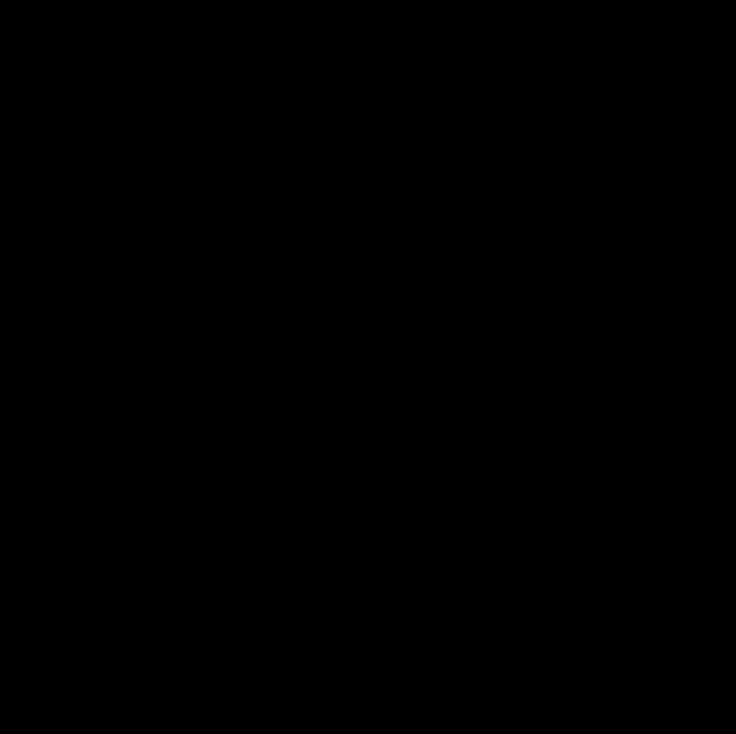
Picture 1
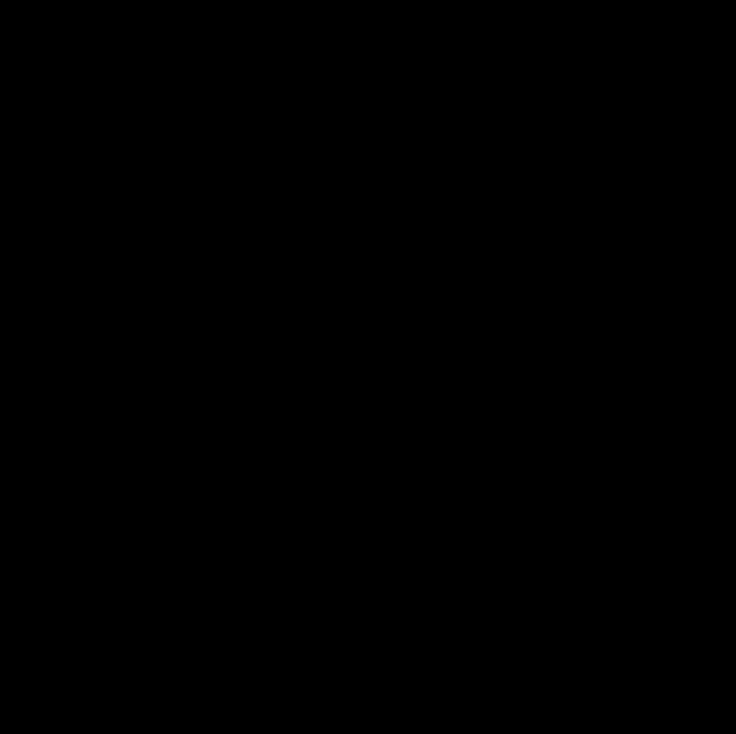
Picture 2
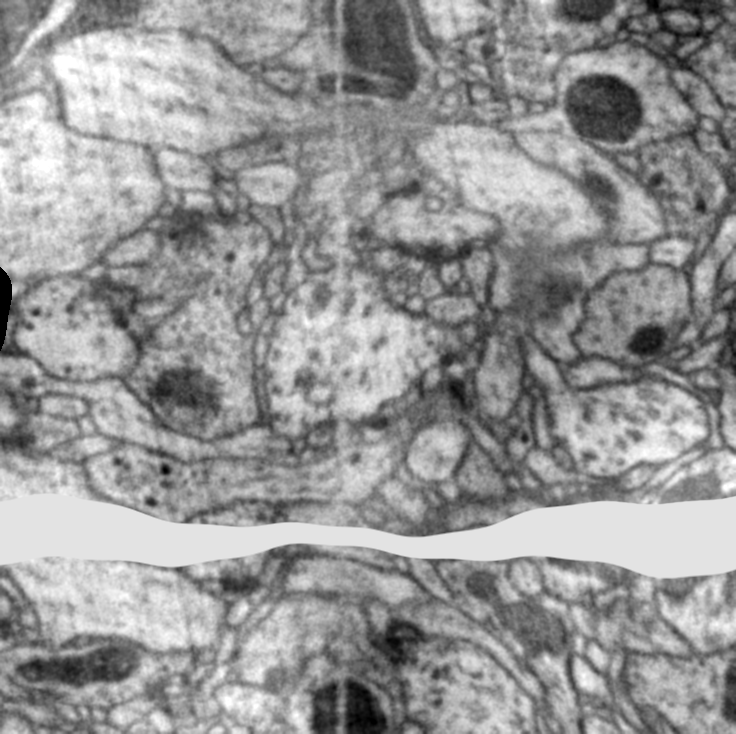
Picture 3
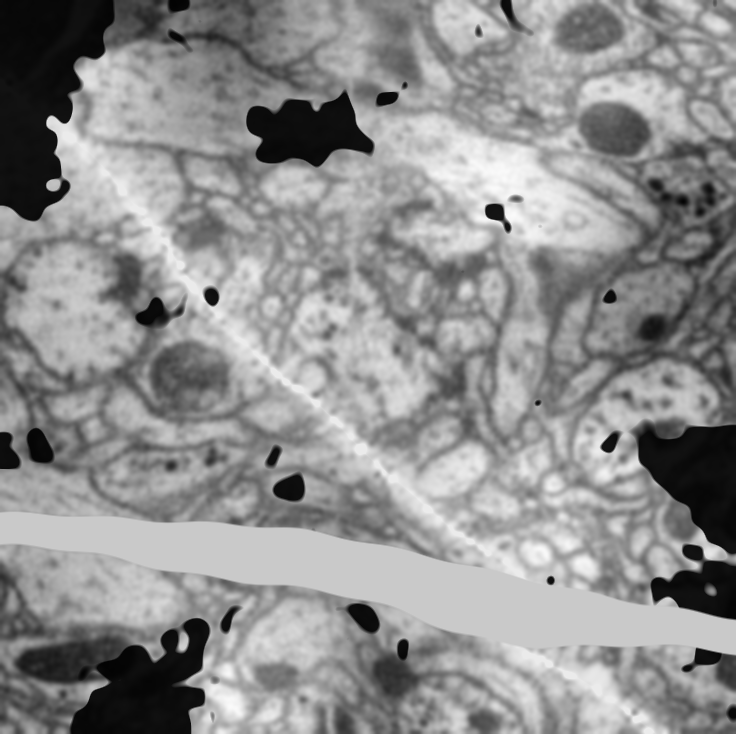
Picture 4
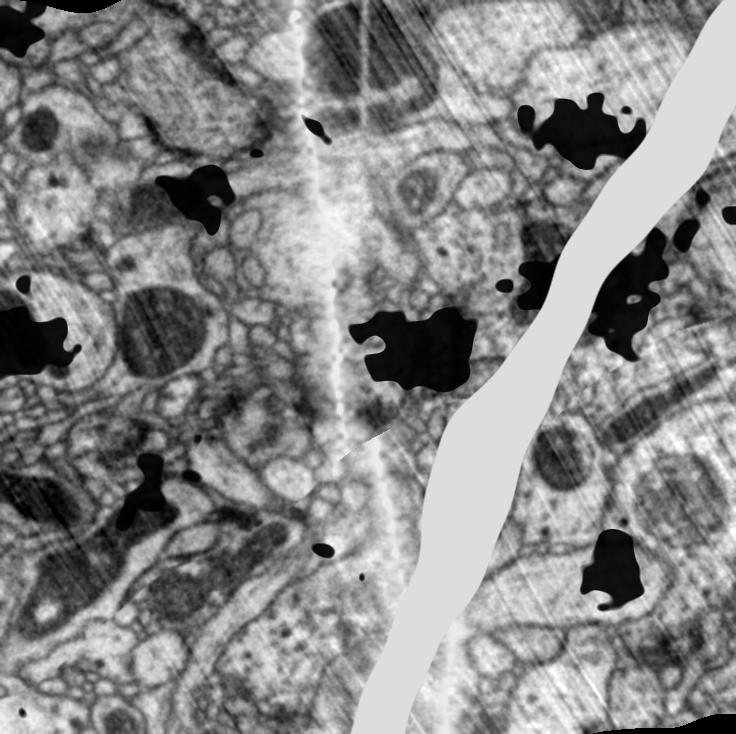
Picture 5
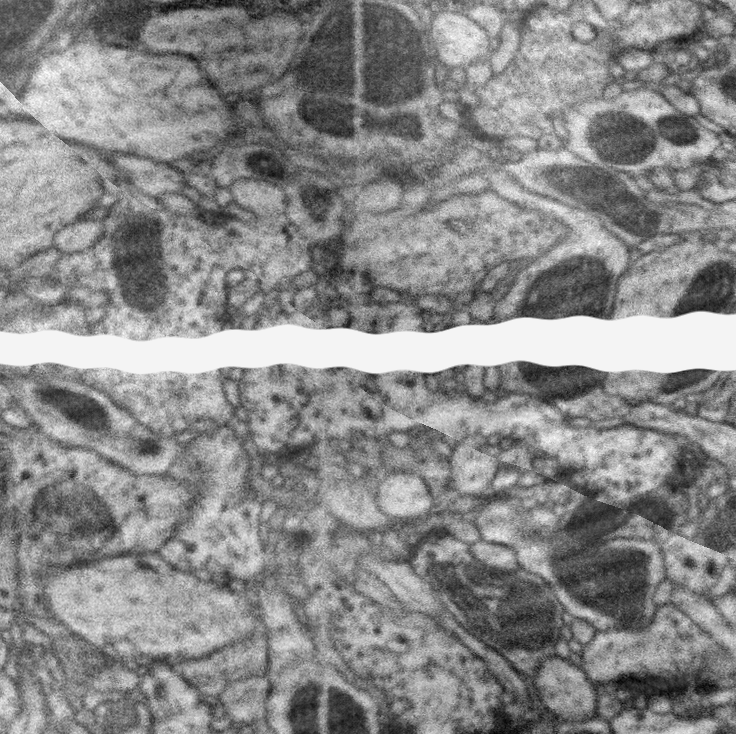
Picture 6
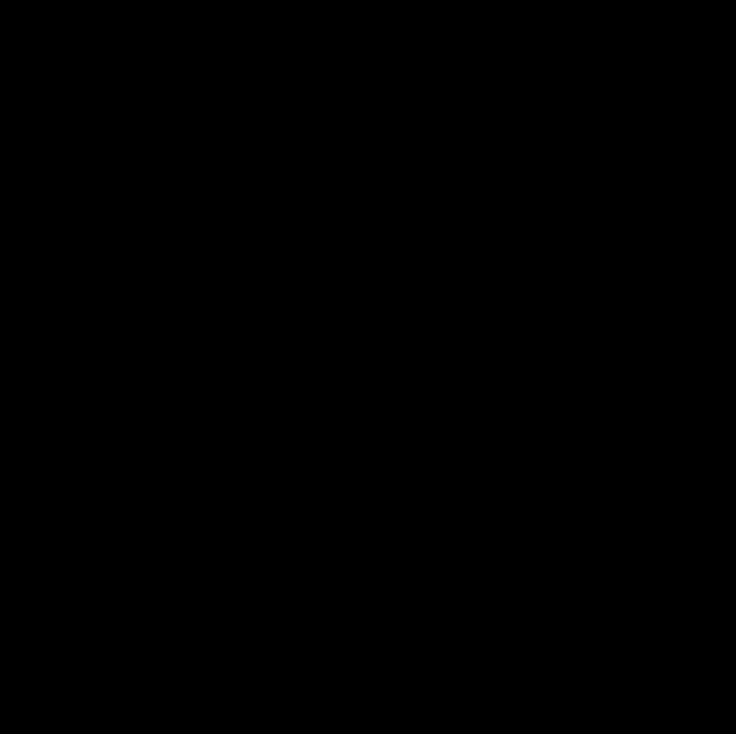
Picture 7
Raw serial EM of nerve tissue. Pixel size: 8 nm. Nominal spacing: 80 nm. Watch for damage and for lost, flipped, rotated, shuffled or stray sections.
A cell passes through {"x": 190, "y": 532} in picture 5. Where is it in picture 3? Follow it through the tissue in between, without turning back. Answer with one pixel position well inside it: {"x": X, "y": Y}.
{"x": 524, "y": 575}

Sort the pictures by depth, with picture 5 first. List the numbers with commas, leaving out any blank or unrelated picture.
5, 6, 3, 4

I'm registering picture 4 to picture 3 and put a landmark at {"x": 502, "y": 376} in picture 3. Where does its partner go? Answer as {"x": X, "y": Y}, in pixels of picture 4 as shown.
{"x": 513, "y": 400}

